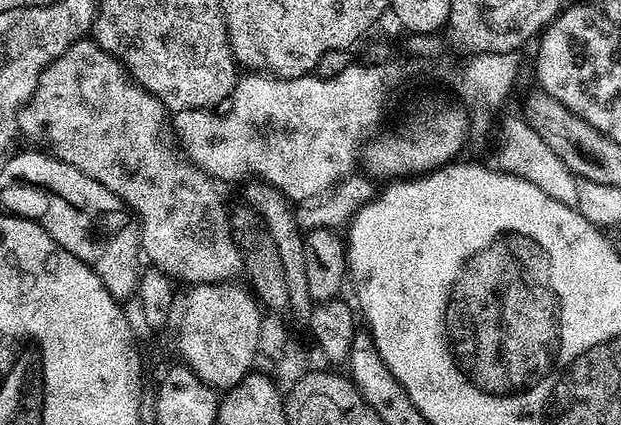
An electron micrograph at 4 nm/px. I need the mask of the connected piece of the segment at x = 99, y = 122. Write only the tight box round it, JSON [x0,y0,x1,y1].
[18,40,243,283]

